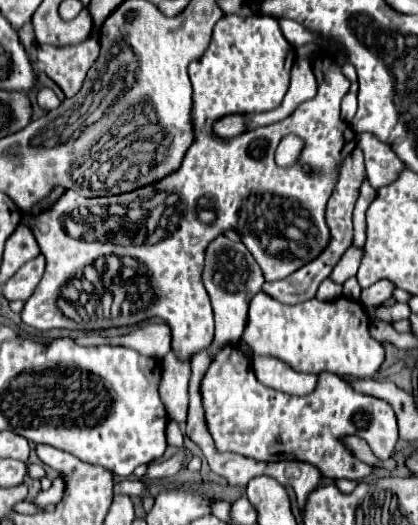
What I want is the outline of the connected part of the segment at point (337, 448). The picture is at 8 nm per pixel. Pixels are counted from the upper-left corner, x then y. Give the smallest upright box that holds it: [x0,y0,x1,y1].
[203,346,399,480]

